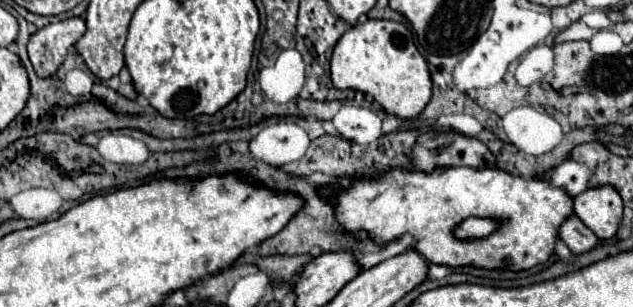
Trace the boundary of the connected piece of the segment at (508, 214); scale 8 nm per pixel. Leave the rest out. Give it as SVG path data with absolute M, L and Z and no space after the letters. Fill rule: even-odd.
M396 166L390 170L352 176L352 184L346 188L320 186L318 196L334 206L336 222L344 228L344 232L356 234L364 230L368 238L378 246L386 246L402 236L412 236L414 250L422 254L430 264L446 264L452 268L476 266L484 270L520 272L544 264L554 254L556 240L560 238L558 236L560 224L574 214L572 208L574 198L564 188L550 186L542 178L514 176L500 168L478 170L470 166L442 166L442 168L434 168L432 172L420 172L420 170L406 170L402 166ZM470 216L496 220L498 228L484 238L456 238L454 234L456 226Z

